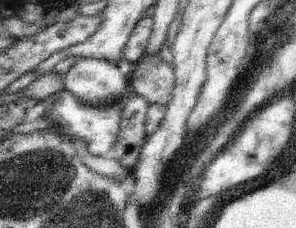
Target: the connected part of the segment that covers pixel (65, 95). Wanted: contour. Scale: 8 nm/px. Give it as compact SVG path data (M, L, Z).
M64 89L58 93L56 106L50 110L49 116L54 118L54 122L58 122L60 126L64 122L68 122L69 131L74 132L78 137L87 143L90 153L97 157L111 157L116 143L120 140L120 130L122 130L124 120L124 110L127 104L125 101L110 104L110 106L90 106L84 104L74 92Z

